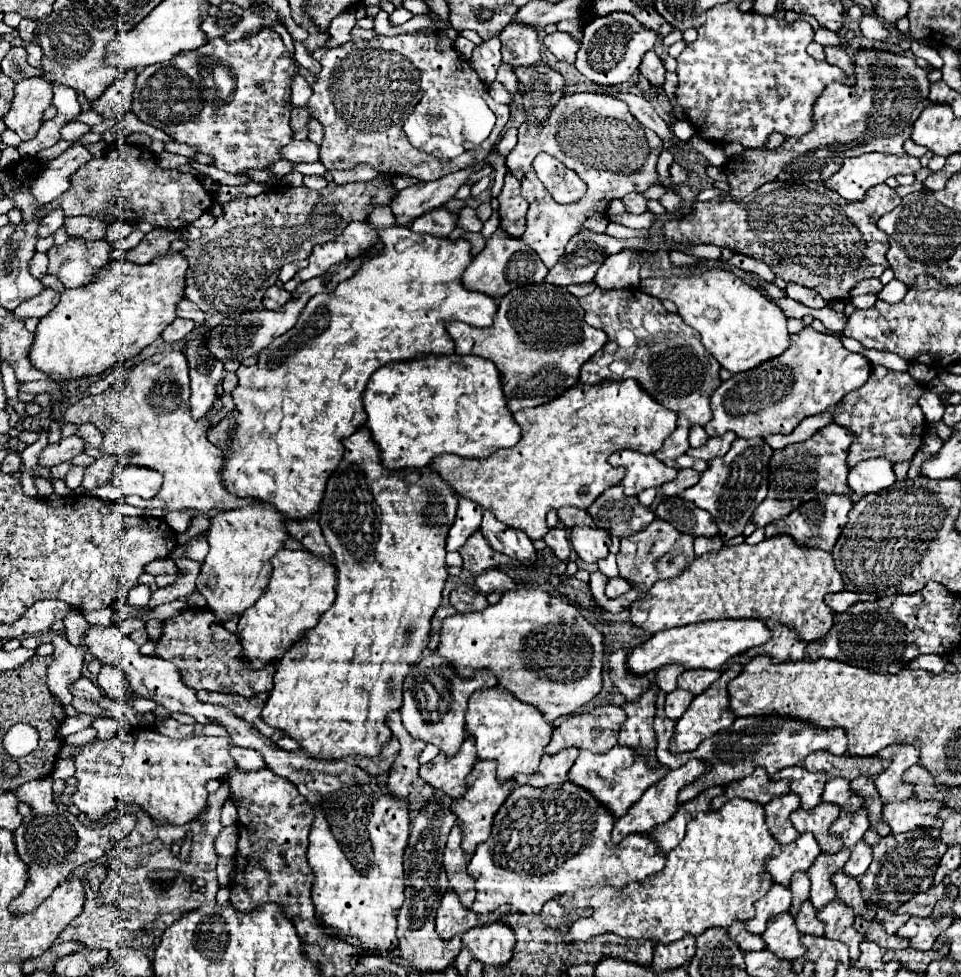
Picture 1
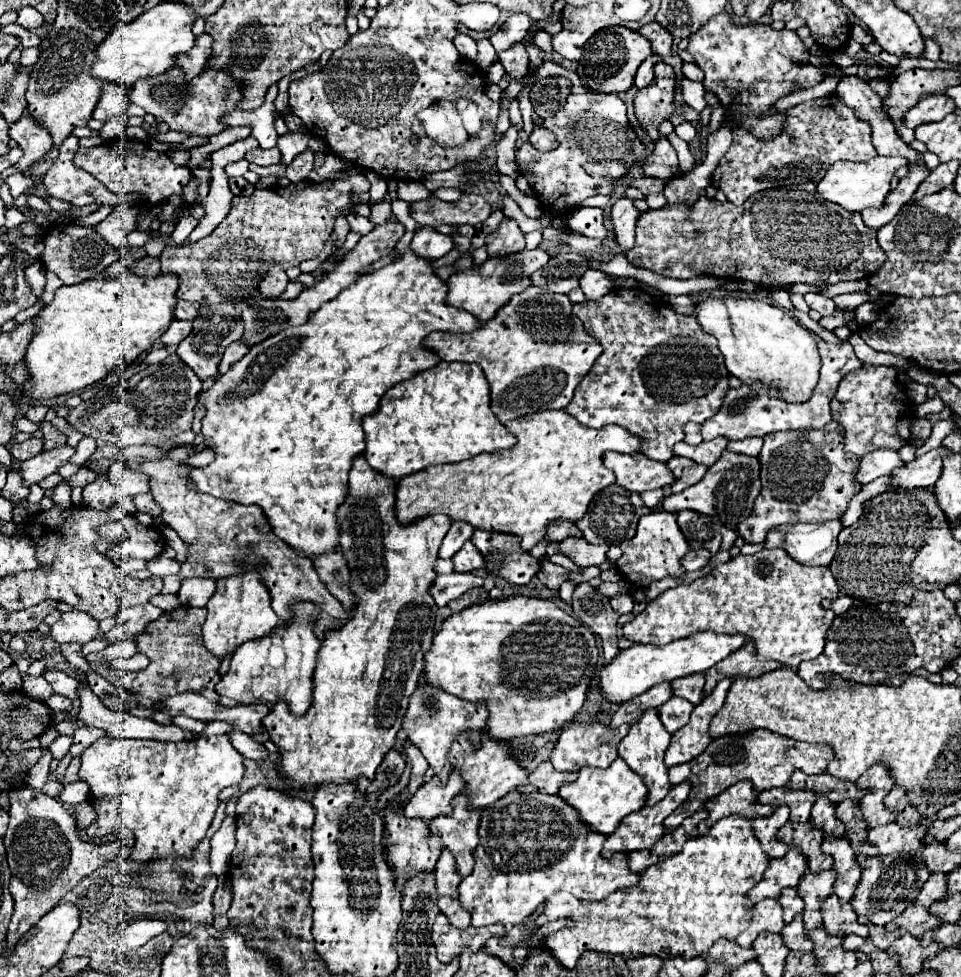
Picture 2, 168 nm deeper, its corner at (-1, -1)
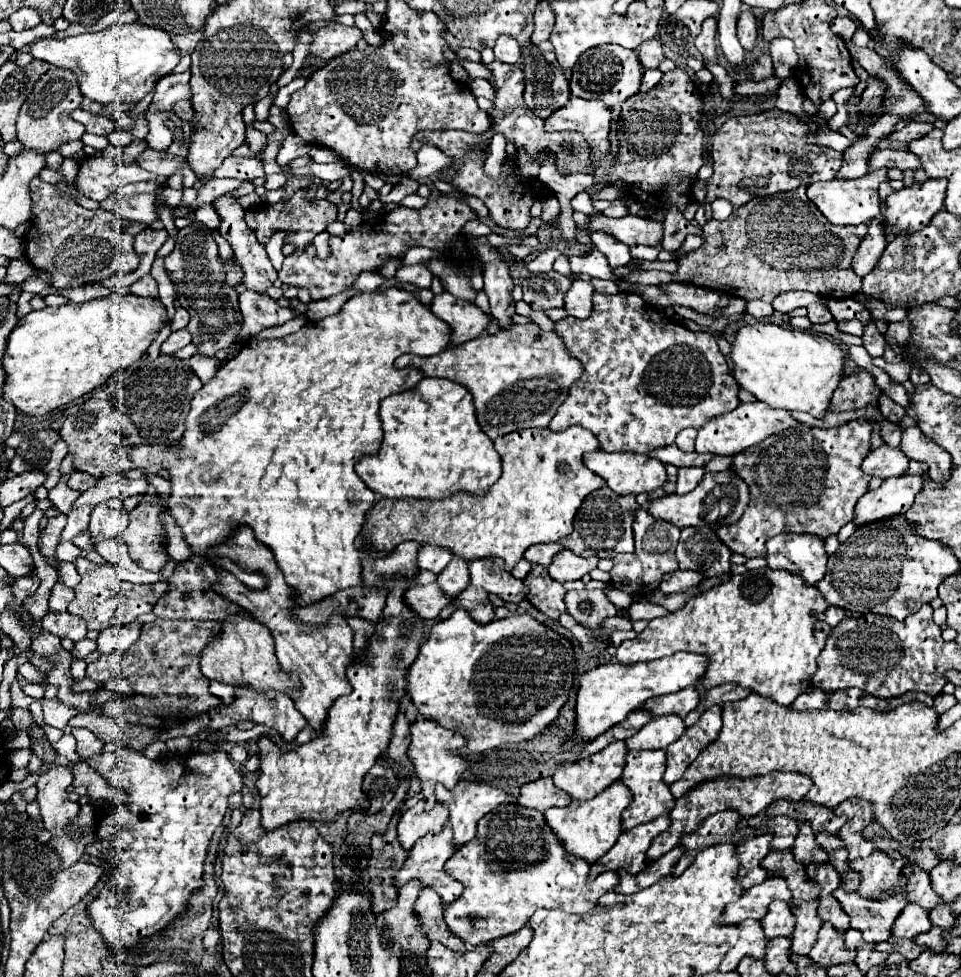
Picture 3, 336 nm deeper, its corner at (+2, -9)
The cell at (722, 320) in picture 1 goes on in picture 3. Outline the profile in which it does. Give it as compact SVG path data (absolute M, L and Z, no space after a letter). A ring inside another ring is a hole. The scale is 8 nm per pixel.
M752 323L742 327L732 343L734 377L738 385L756 395L758 401L774 409L806 411L824 417L832 405L832 395L844 377L844 349L828 337L818 337L800 329L784 329L772 323Z

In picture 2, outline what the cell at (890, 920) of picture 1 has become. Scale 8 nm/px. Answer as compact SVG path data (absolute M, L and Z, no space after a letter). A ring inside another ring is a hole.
M869 923L869 939L879 947L879 949L887 949L903 931L895 929L895 931L887 931L883 925L871 925Z

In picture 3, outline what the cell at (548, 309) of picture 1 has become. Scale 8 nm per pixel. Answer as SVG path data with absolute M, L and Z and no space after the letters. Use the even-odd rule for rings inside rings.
M536 323L512 325L512 329L502 329L496 335L480 335L430 357L404 355L394 361L394 367L416 367L424 377L448 379L466 387L474 399L478 425L492 441L512 431L546 427L568 397L572 381L582 373L580 363L568 357L556 331L544 333Z

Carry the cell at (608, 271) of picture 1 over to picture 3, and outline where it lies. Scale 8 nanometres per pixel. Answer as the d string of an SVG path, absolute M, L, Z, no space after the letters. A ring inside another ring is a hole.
M572 281L572 287L564 295L564 309L576 319L586 319L592 311L592 283Z

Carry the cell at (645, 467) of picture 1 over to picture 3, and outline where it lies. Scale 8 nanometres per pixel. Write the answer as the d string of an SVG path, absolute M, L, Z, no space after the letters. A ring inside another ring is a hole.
M594 451L586 453L582 461L590 471L600 475L614 493L620 495L650 493L660 489L666 481L664 465L650 455Z

